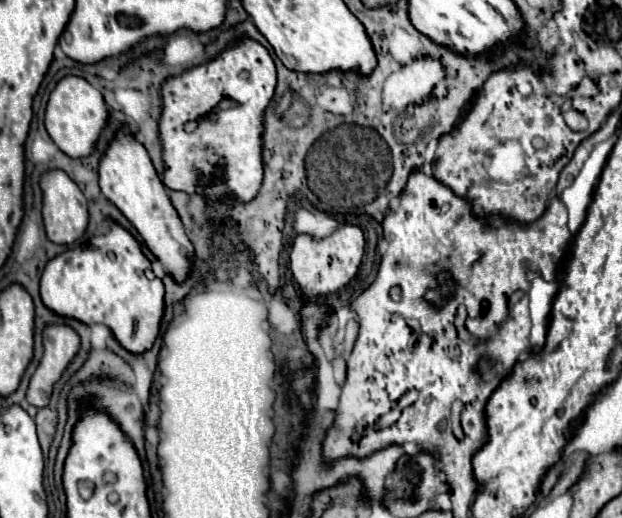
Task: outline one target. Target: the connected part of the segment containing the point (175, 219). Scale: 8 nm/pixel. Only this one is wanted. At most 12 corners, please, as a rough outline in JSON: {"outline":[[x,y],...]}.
{"outline":[[120,131],[98,173],[176,283],[194,259],[142,143]]}

